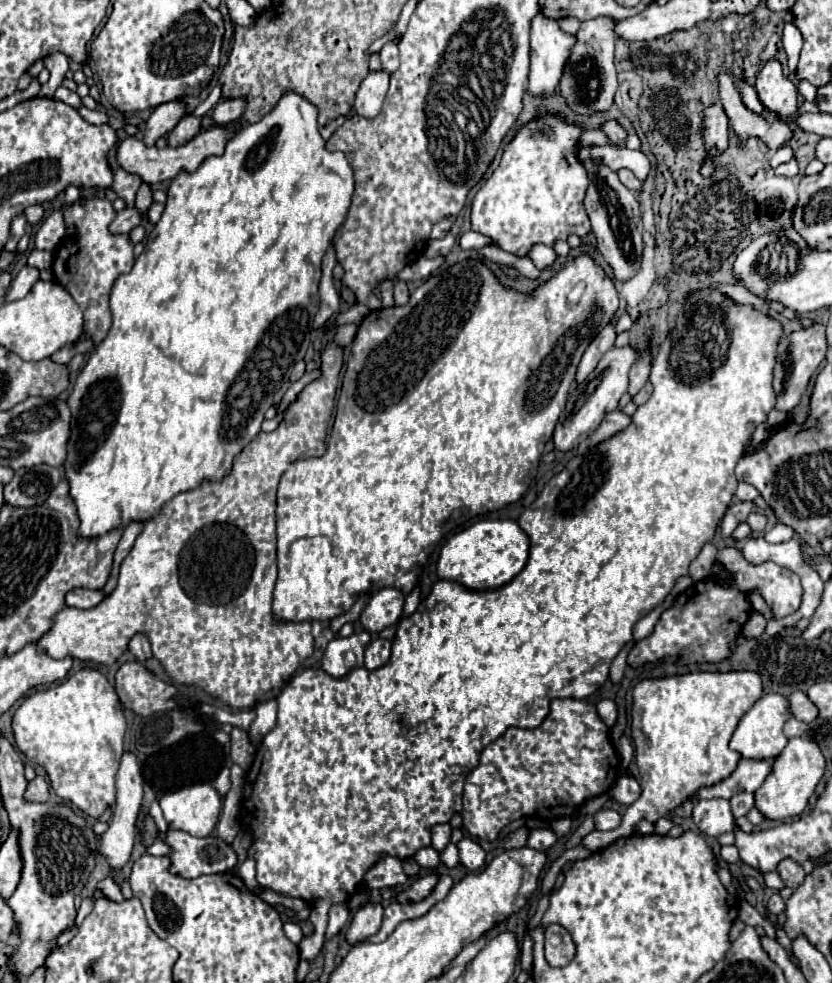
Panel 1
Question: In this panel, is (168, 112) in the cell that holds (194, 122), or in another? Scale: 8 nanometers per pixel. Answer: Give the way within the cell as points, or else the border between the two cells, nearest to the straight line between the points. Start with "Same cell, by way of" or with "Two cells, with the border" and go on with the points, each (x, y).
Two cells, with the border (166, 137), (175, 128), (175, 125), (177, 125), (177, 123), (186, 114)

